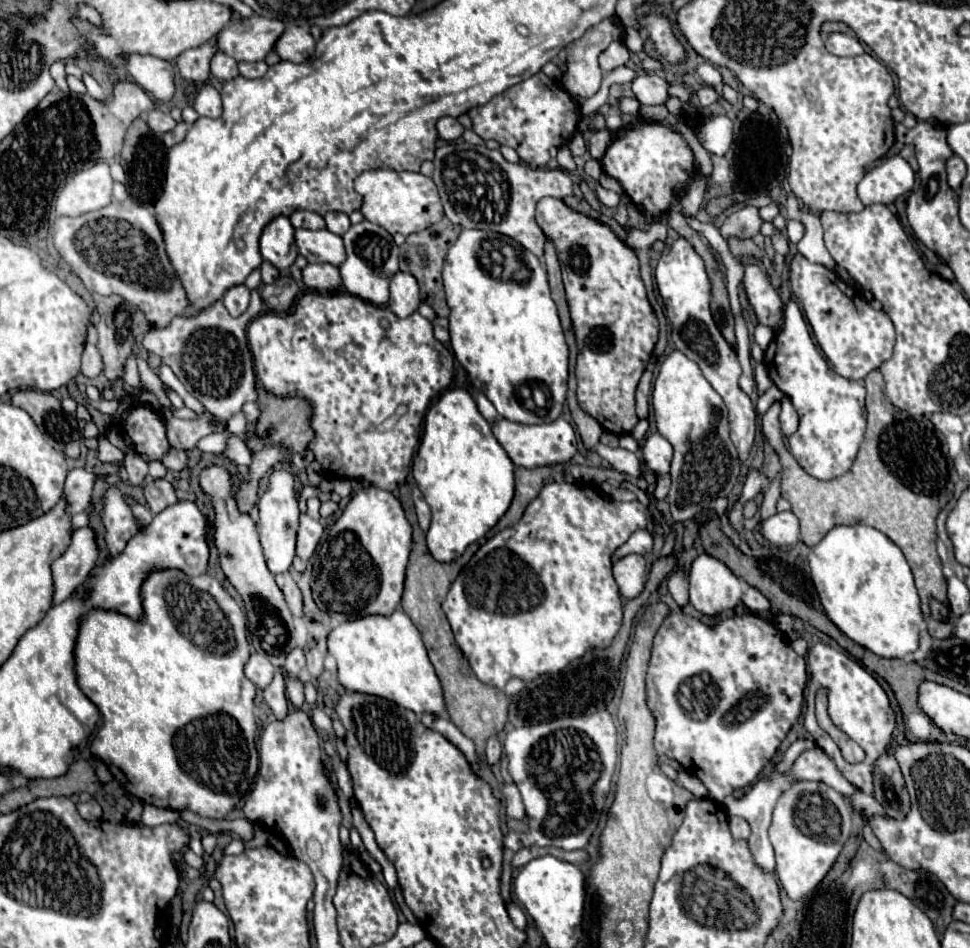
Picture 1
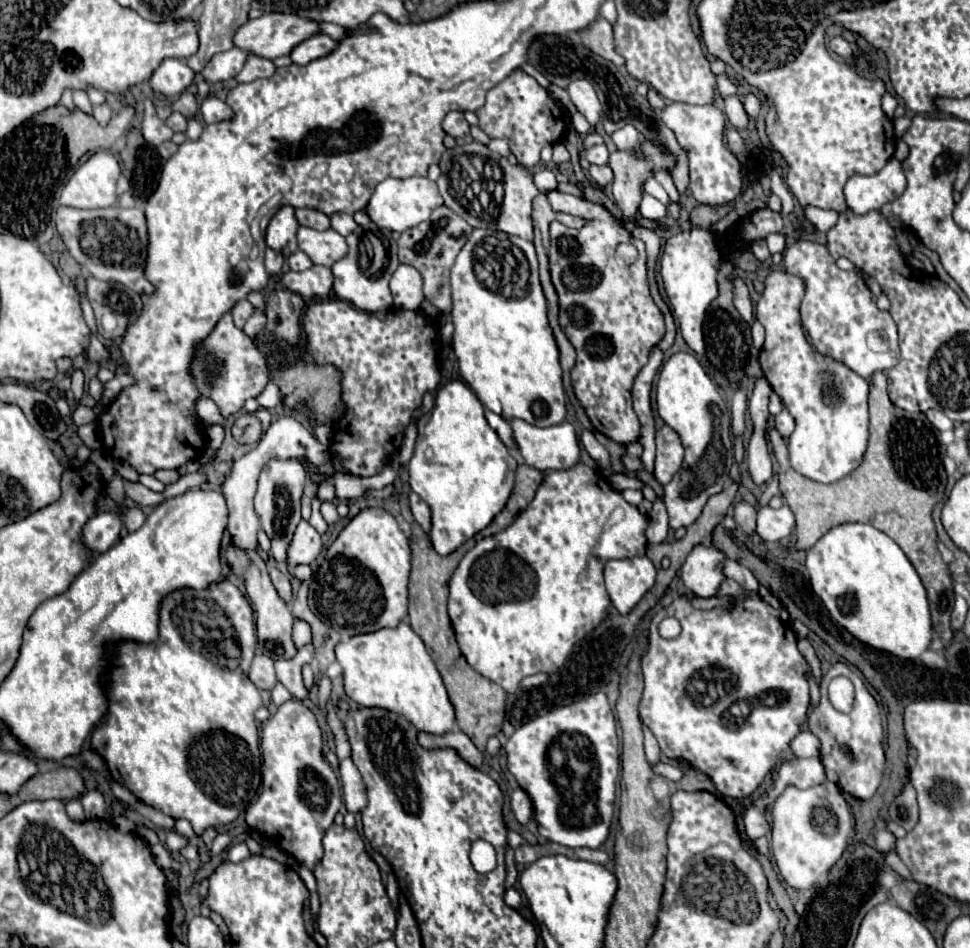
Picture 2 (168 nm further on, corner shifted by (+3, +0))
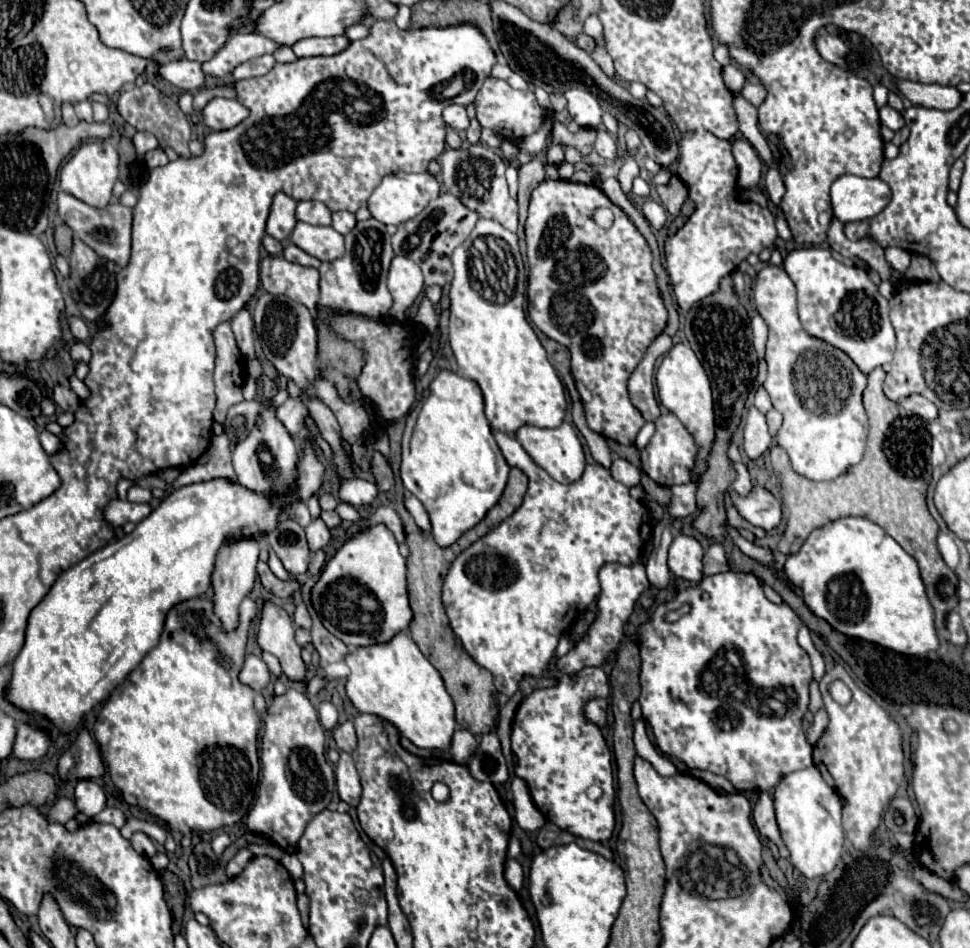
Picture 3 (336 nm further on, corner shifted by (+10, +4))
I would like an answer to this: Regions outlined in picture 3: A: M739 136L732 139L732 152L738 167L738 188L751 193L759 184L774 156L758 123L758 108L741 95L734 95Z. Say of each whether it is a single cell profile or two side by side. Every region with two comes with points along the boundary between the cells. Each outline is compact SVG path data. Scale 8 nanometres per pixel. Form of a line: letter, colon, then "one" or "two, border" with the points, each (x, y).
A: two, border (739, 136), (744, 137), (751, 144), (765, 167)

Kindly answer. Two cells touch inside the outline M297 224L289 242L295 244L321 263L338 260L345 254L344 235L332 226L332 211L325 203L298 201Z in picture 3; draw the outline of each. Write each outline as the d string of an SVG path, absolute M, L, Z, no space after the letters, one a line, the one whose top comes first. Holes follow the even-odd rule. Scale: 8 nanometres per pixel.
M309 200L298 201L297 221L311 225L332 225L332 211L325 203Z
M297 221L289 242L295 244L310 256L318 258L321 263L338 260L345 254L344 235L339 234L332 225L311 225Z

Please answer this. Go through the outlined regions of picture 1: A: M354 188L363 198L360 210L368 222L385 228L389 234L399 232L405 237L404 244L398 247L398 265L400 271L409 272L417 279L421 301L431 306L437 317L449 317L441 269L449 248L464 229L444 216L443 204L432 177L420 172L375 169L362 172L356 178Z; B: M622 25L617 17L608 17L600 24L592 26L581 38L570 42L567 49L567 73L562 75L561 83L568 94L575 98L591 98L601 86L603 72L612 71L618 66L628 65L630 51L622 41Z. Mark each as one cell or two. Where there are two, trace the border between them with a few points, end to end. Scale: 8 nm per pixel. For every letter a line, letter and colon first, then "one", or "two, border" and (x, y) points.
A: two, border (444, 217), (420, 231), (409, 233), (405, 237)
B: two, border (621, 40), (615, 38), (597, 56), (597, 63), (603, 71)

